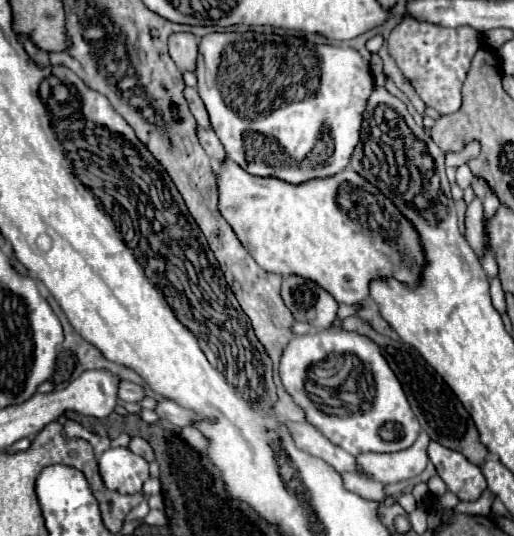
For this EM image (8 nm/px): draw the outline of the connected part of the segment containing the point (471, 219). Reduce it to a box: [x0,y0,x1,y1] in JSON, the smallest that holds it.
[465,199,483,257]

